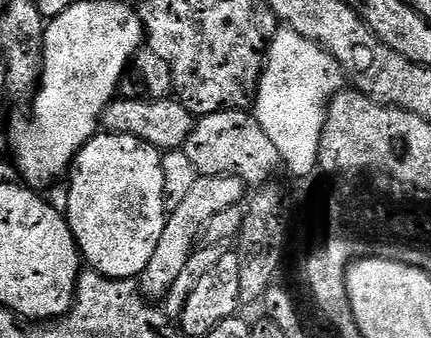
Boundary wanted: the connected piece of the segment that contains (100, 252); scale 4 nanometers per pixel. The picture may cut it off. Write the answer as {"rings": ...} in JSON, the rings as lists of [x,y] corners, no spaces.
{"rings":[[[98,133],[73,158],[73,166],[67,175],[69,196],[65,199],[63,214],[69,220],[69,228],[82,260],[101,275],[112,279],[136,280],[143,269],[147,269],[151,256],[155,254],[167,218],[161,156],[162,152],[156,147],[134,135]]]}

